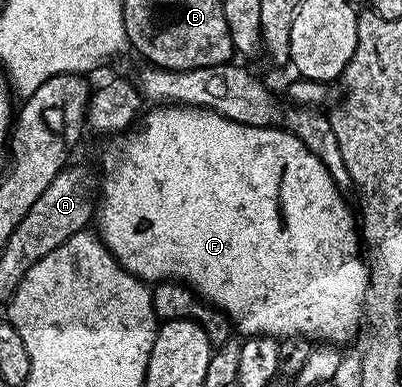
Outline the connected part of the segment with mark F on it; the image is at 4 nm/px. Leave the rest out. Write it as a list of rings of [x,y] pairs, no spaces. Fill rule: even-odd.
[[[154,105],[149,108],[151,111],[141,116],[140,122],[133,129],[125,130],[119,134],[115,134],[110,144],[106,147],[106,152],[102,155],[102,200],[99,198],[96,203],[96,228],[97,234],[100,236],[102,244],[114,254],[114,259],[128,273],[132,273],[137,279],[141,279],[147,285],[156,283],[165,283],[167,281],[177,281],[186,284],[195,295],[199,295],[201,299],[212,304],[230,318],[231,324],[235,328],[238,327],[243,332],[243,336],[251,335],[272,335],[278,339],[287,339],[288,337],[304,337],[311,341],[317,341],[322,345],[343,345],[354,334],[357,336],[358,323],[363,322],[364,308],[366,305],[366,291],[370,287],[370,269],[367,260],[364,258],[363,252],[360,250],[360,223],[350,212],[350,207],[346,204],[343,188],[339,187],[338,182],[328,173],[328,169],[324,165],[324,161],[320,161],[320,157],[316,157],[316,153],[312,153],[312,149],[308,149],[308,145],[304,145],[304,141],[300,141],[300,137],[293,135],[291,131],[287,131],[281,125],[273,127],[257,127],[256,125],[248,125],[247,123],[237,123],[223,115],[217,115],[215,111],[209,111],[207,107],[184,107],[181,105]]]

